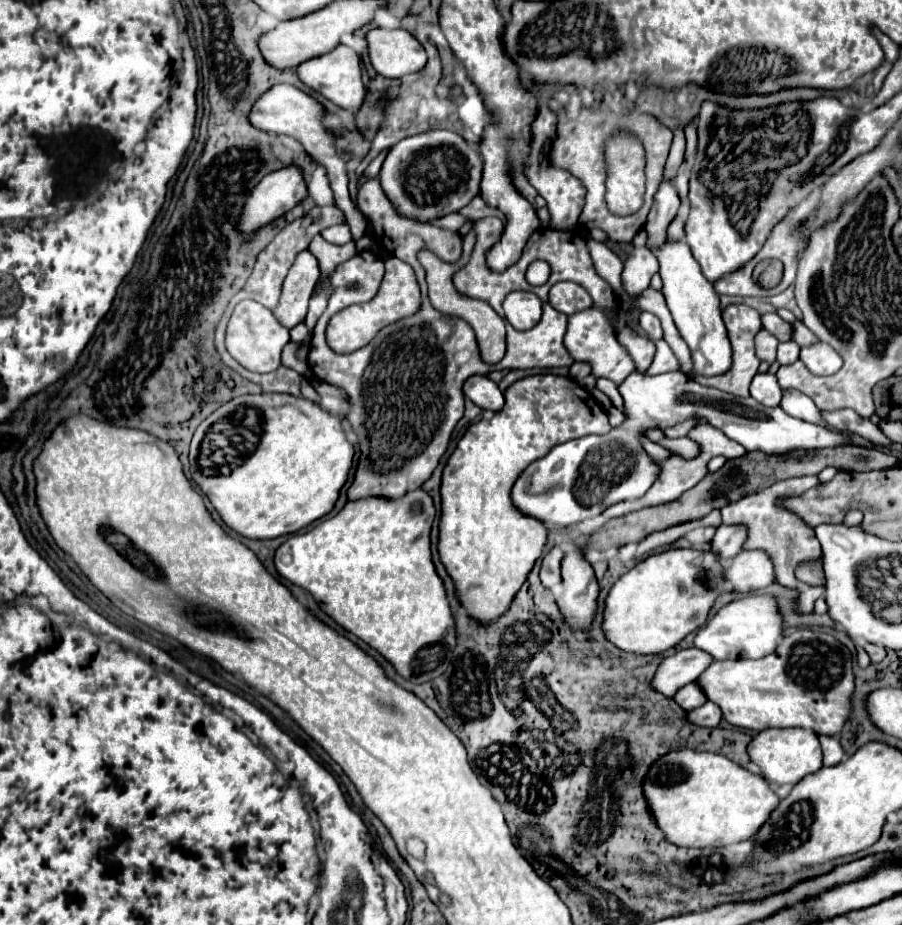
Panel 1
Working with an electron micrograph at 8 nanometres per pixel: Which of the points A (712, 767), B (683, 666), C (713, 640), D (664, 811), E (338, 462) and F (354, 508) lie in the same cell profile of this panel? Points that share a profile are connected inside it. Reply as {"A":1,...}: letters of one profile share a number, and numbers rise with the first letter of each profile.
{"A":1,"B":2,"C":3,"D":1,"E":4,"F":5}

